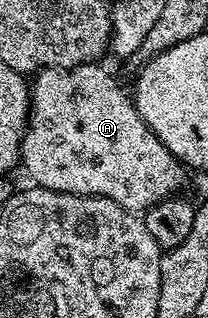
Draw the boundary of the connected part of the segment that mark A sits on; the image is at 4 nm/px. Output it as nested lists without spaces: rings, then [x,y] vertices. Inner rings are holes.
[[[102,63],[82,64],[76,68],[41,68],[29,84],[31,110],[23,143],[19,145],[21,168],[40,188],[78,196],[100,196],[117,202],[125,210],[142,214],[155,204],[182,193],[184,165],[149,130],[135,108],[135,101],[103,69]]]

